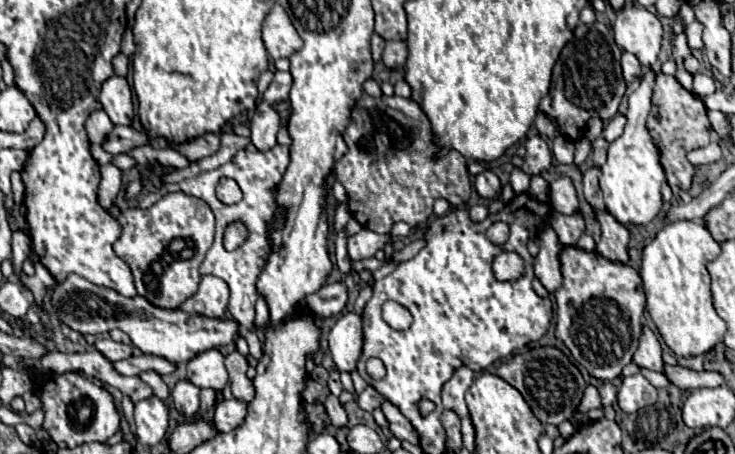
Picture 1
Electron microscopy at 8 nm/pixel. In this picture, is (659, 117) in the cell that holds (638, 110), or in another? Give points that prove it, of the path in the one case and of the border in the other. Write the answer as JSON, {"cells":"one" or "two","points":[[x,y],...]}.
{"cells":"two","points":[[655,87],[646,126],[648,132],[652,135],[653,141],[655,141],[655,145],[657,145]]}

